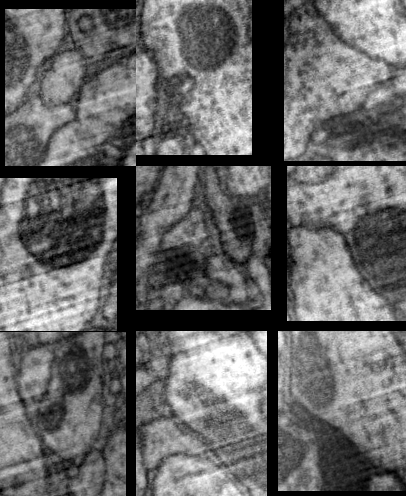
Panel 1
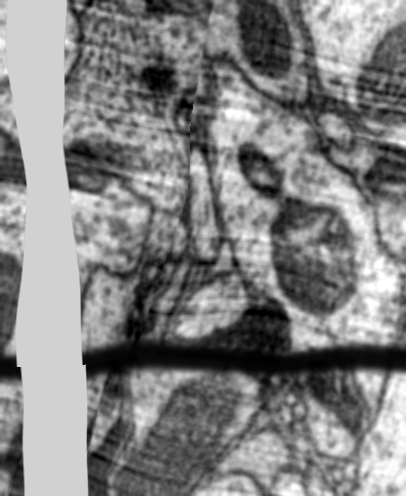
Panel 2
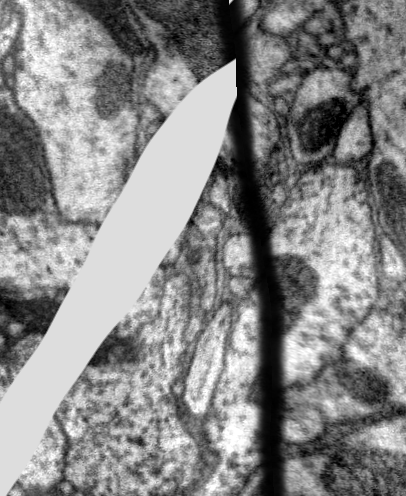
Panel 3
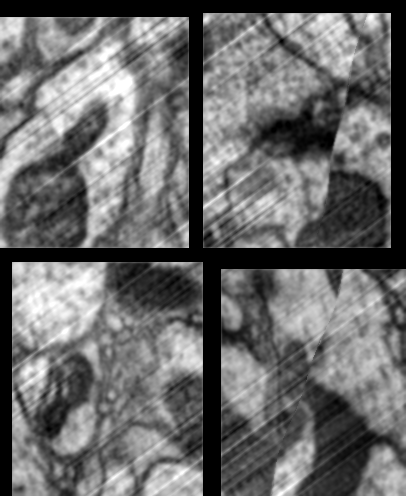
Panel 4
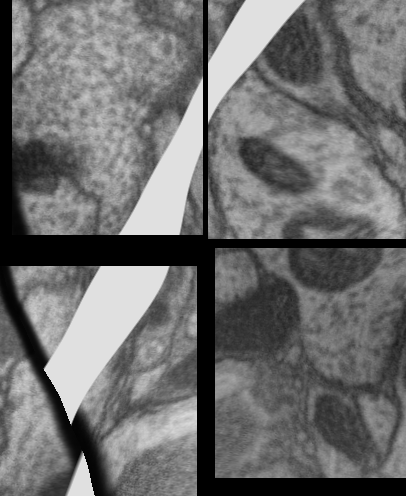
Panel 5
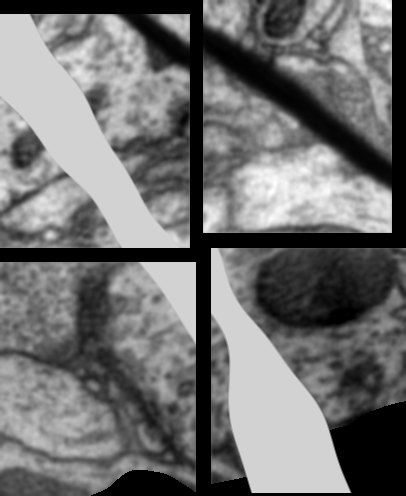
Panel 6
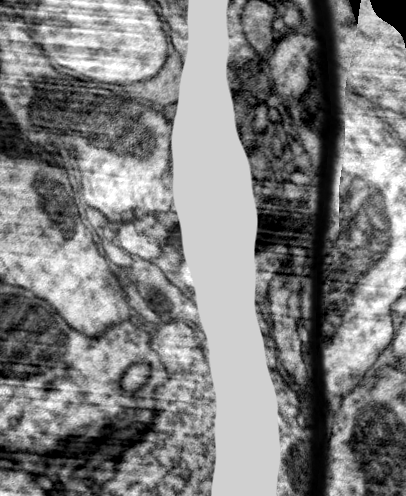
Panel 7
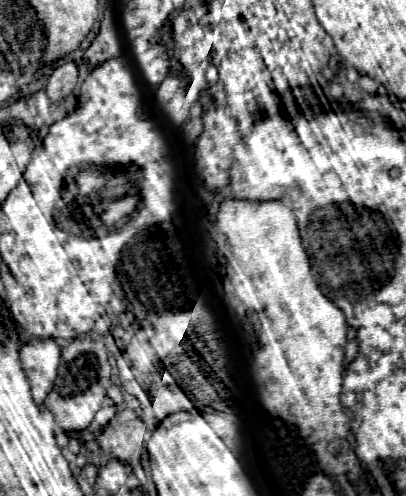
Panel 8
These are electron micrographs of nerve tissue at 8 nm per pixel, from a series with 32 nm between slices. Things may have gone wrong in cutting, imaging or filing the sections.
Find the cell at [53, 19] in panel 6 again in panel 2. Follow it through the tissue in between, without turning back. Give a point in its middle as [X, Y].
[333, 126]

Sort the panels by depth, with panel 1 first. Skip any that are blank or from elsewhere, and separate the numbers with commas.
1, 7, 4, 2, 5, 3, 8, 6

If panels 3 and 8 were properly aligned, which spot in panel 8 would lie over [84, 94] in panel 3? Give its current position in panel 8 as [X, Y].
[274, 332]

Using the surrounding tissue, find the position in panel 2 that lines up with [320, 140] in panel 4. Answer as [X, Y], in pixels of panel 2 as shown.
[0, 175]

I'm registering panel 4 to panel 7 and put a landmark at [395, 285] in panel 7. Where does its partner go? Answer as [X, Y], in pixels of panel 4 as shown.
[22, 136]

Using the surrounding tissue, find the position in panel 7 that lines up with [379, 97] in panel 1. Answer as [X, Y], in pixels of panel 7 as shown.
[99, 475]

